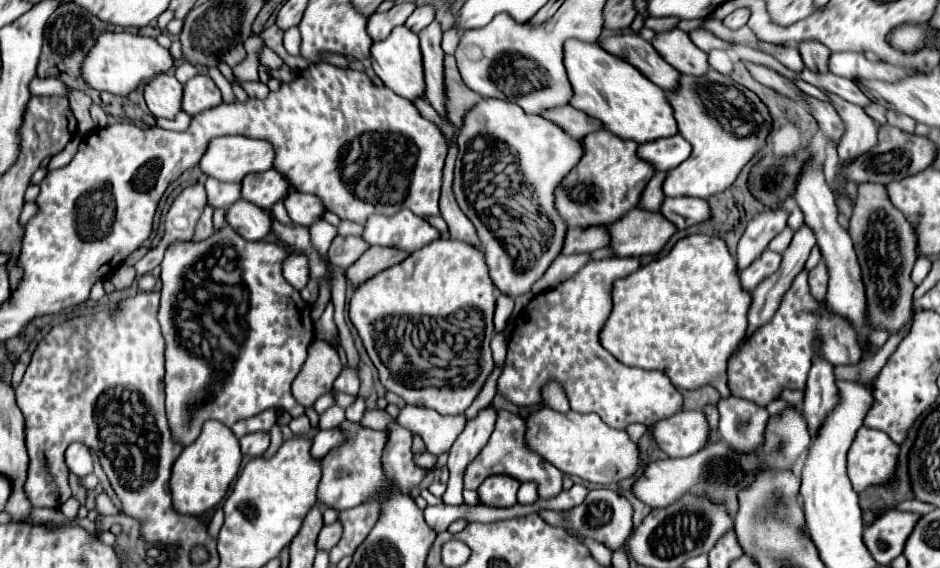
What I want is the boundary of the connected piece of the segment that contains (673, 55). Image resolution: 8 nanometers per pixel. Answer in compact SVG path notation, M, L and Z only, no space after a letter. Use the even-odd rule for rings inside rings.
M674 29L670 33L660 33L656 35L656 39L652 41L652 45L656 47L656 51L672 65L676 67L680 73L686 73L686 75L706 75L710 71L710 63L708 63L708 53L704 53L702 49L698 49L692 41L690 41L690 35L682 29Z

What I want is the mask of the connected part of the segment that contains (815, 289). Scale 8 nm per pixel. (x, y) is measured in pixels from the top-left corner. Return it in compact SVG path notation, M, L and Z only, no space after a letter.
M820 261L808 275L810 293L818 303L826 303L826 291L828 291L828 267L824 261Z

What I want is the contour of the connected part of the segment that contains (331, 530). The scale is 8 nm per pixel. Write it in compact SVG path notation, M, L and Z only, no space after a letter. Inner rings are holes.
M338 521L332 523L332 525L324 525L322 531L318 533L316 549L318 549L318 551L330 551L330 549L338 543L340 535L342 535L342 525L340 525Z

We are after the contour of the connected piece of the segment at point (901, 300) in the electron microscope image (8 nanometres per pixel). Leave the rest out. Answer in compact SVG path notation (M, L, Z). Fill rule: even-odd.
M860 183L848 233L854 241L854 251L862 267L870 325L874 329L886 327L890 329L890 333L896 333L910 319L912 291L914 291L914 283L910 281L910 271L914 267L914 261L918 259L916 255L918 239L914 235L914 229L906 221L902 211L898 211L890 203L884 185Z

